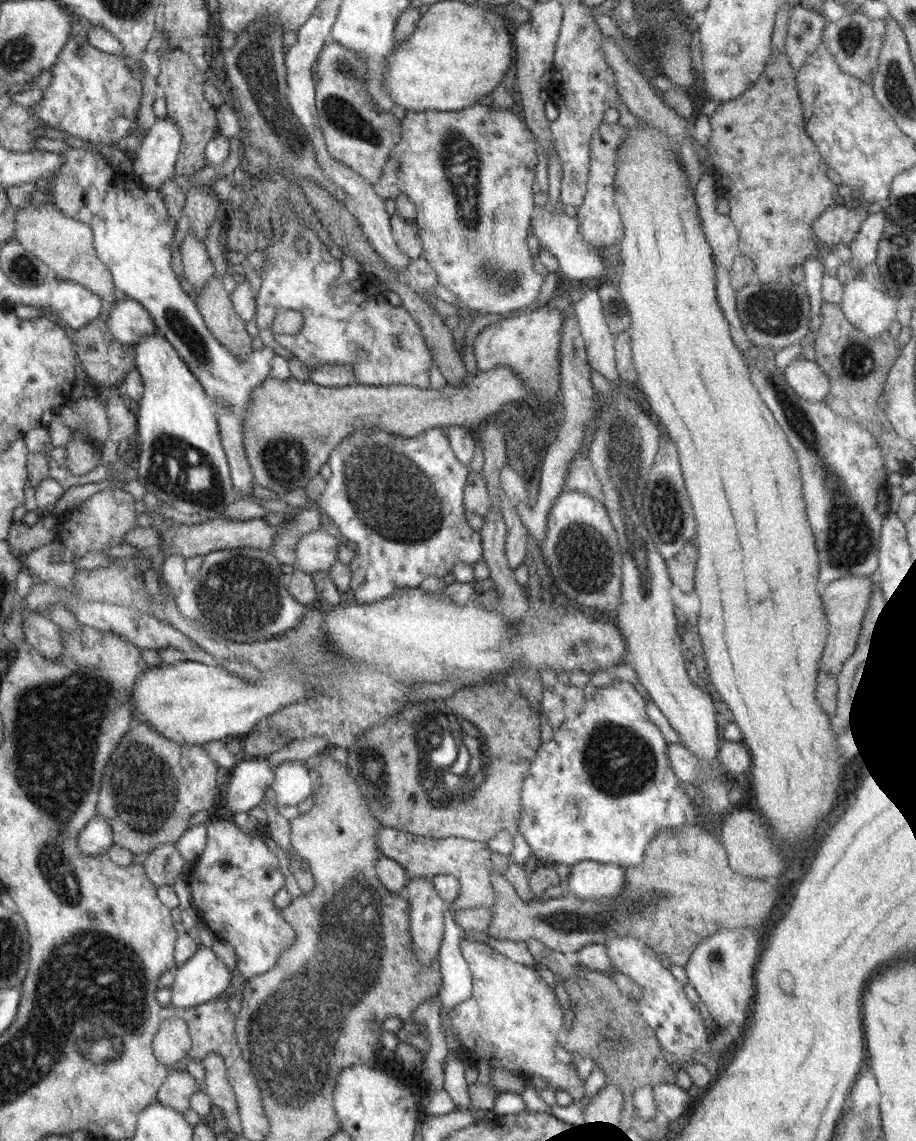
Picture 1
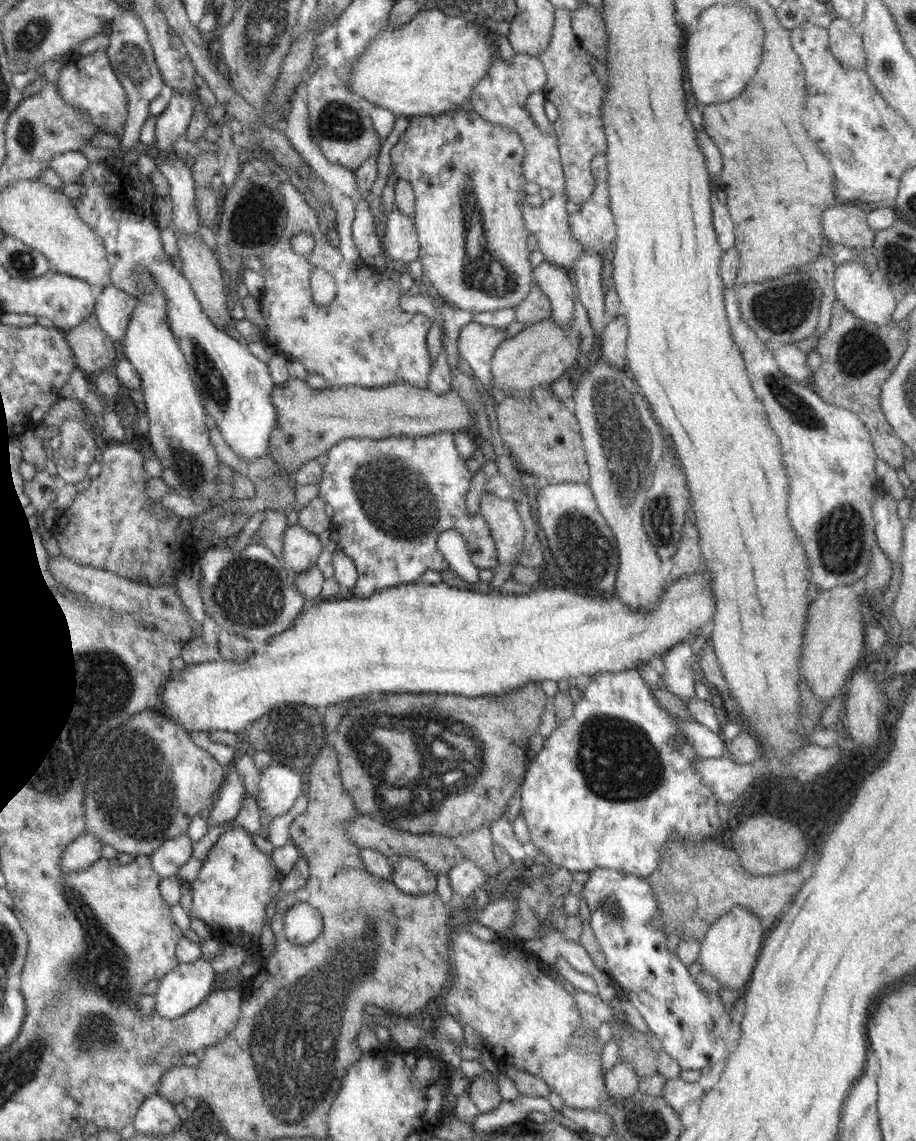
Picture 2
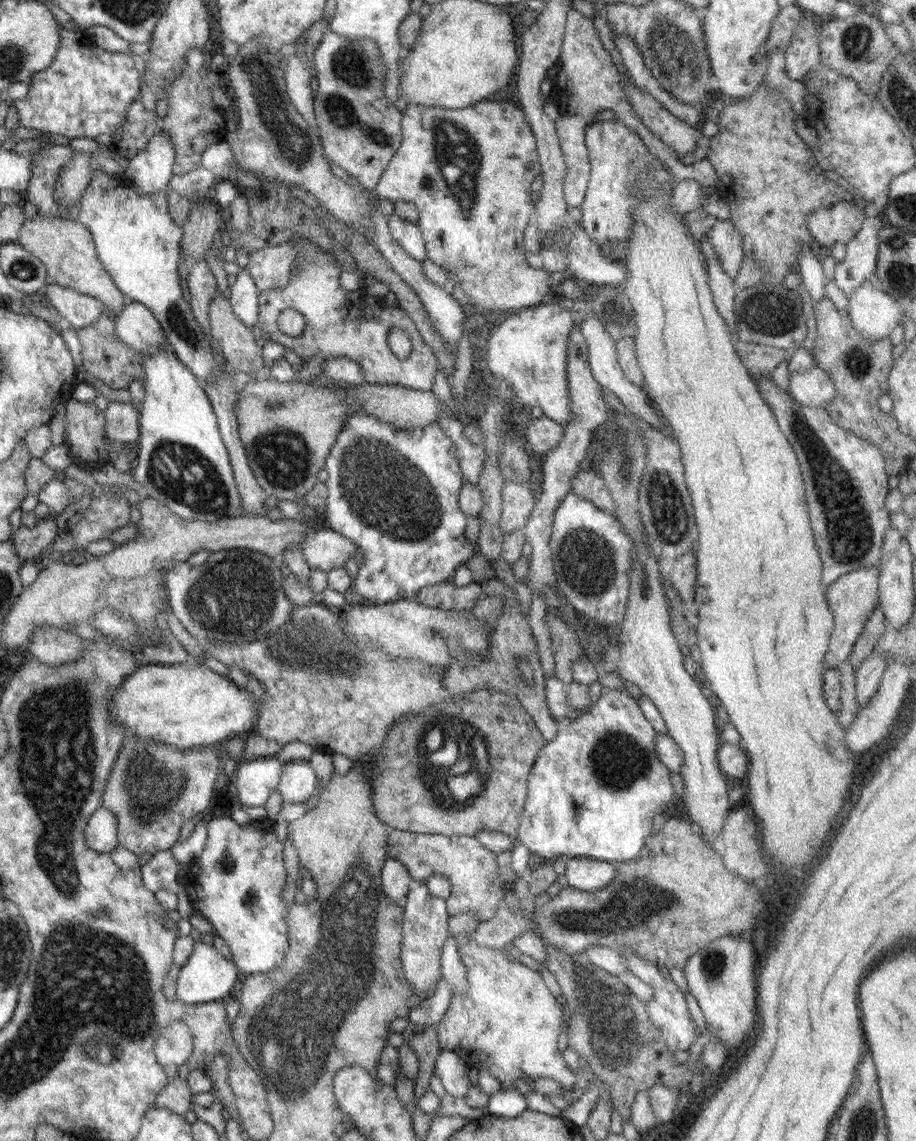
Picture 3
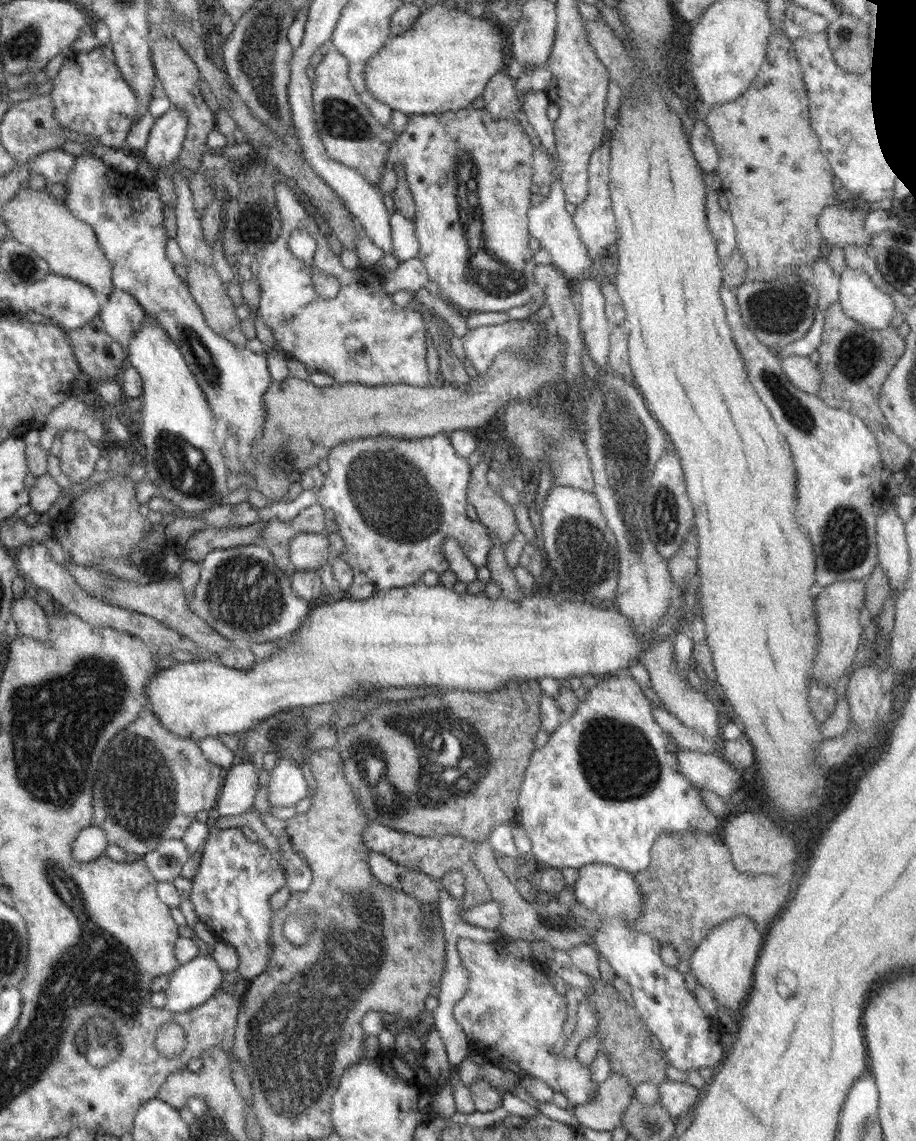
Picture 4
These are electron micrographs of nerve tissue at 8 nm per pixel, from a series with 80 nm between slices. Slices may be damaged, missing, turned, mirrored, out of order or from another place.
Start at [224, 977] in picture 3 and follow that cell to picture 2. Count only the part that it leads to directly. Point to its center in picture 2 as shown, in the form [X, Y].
[186, 986]

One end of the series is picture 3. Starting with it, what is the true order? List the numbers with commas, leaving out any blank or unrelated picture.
3, 1, 4, 2

